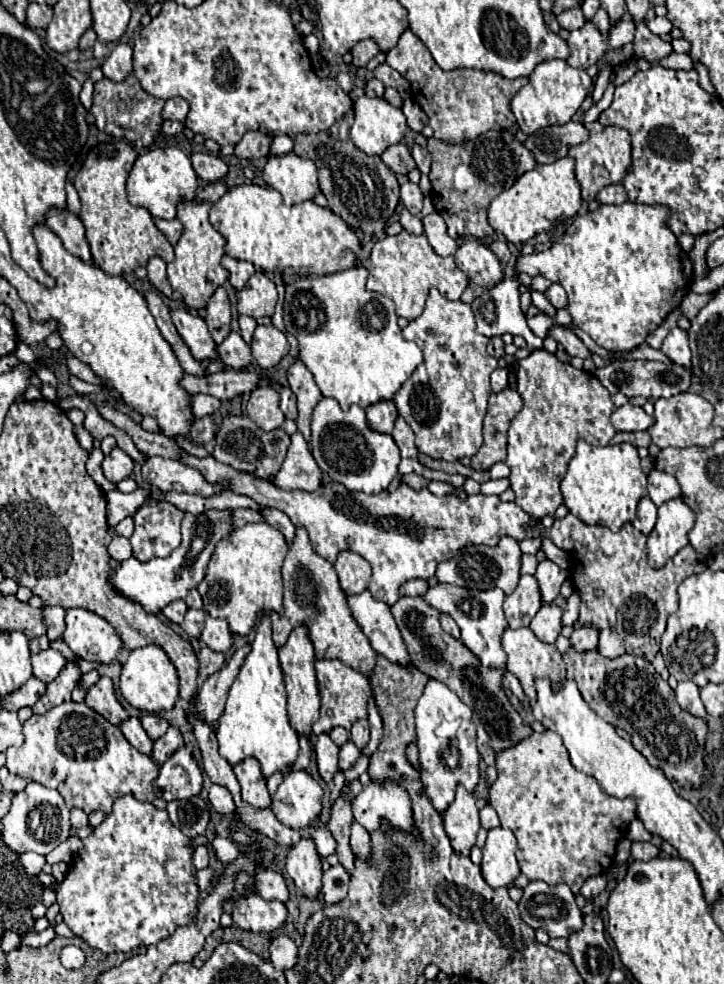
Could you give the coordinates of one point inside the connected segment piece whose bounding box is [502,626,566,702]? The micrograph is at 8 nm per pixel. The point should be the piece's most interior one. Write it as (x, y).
(528, 657)

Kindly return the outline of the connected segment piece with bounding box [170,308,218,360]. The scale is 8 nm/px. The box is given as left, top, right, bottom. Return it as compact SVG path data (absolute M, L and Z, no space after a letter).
M174 308L170 310L172 322L178 330L178 334L182 336L182 340L186 342L186 346L190 348L190 352L194 354L196 360L206 360L206 358L216 358L216 346L214 340L206 328L206 322L192 310L180 310Z

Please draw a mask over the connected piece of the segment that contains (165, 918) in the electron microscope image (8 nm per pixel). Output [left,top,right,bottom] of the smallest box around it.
[56,794,200,954]

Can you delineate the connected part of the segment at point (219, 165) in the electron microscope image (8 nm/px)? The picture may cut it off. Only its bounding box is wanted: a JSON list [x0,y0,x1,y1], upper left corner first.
[190,152,228,182]

